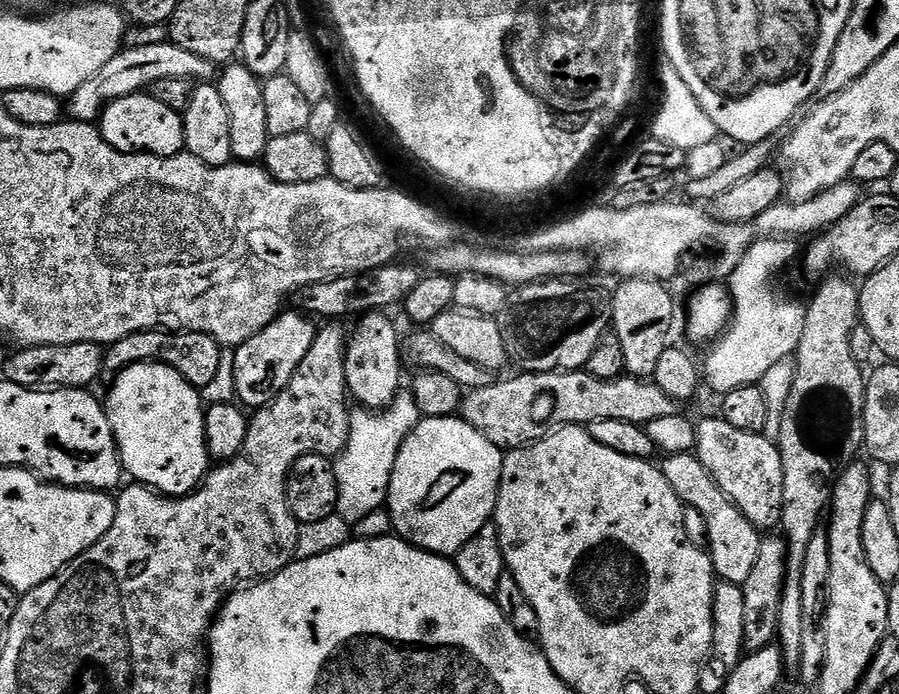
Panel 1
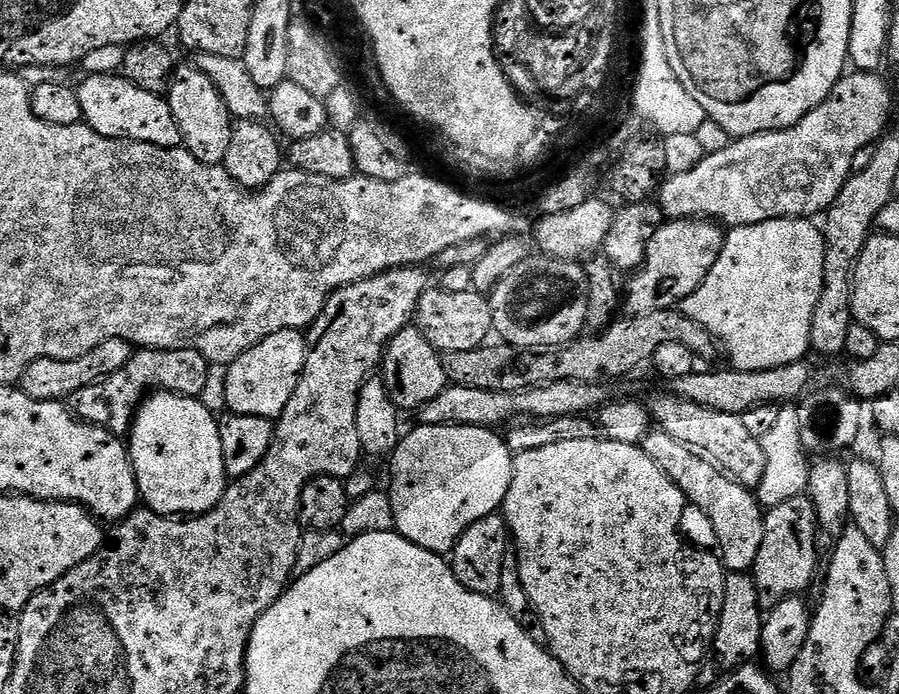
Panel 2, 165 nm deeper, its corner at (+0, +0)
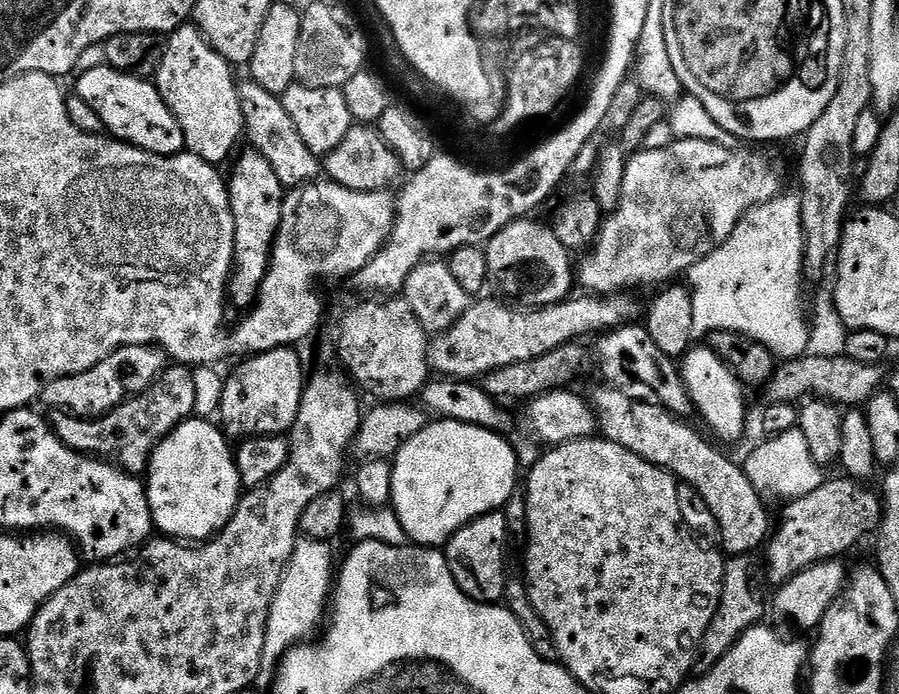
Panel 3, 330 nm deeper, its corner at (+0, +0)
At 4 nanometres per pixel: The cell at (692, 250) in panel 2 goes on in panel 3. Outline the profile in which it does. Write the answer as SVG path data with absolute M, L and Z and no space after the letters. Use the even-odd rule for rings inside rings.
M595 294L578 296L563 300L561 304L527 310L517 310L495 298L480 298L469 303L466 314L462 314L450 330L439 333L431 341L428 350L431 371L444 378L476 382L502 366L542 358L542 354L558 346L584 338L580 336L595 337L641 319L642 304L640 308L639 302L632 297L635 295L617 294L607 298Z

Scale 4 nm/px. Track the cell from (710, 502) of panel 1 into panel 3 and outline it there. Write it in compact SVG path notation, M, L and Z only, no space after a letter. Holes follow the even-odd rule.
M615 390L608 393L598 404L598 428L603 439L614 442L650 462L654 466L671 472L681 485L689 484L704 499L710 515L716 519L720 531L723 551L728 556L747 556L755 553L756 547L763 545L770 535L768 512L765 501L754 490L750 478L739 463L723 456L708 440L703 440L688 425L687 419L667 412L655 402L631 400L626 394Z

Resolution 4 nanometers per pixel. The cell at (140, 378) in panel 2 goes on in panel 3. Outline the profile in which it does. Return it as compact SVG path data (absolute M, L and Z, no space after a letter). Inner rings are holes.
M173 363L165 367L163 374L144 392L125 400L105 416L88 419L69 412L53 411L50 423L56 437L70 450L94 456L97 460L107 460L124 472L144 474L147 473L152 451L183 420L193 419L196 397L193 369Z

